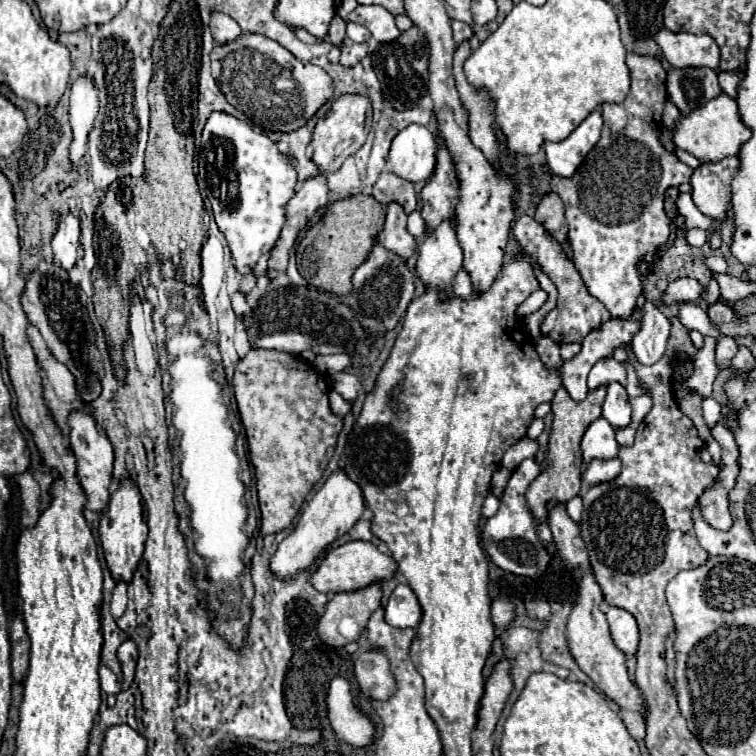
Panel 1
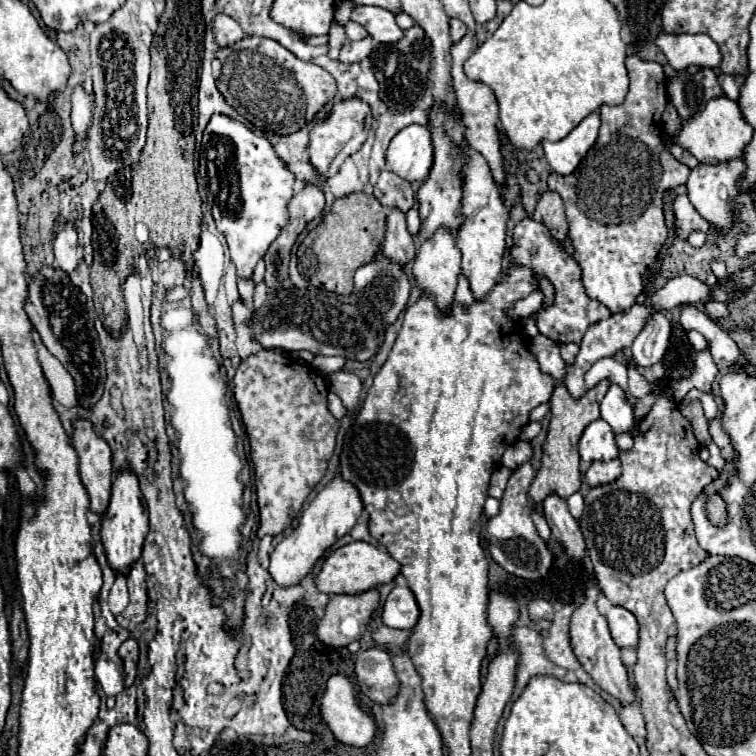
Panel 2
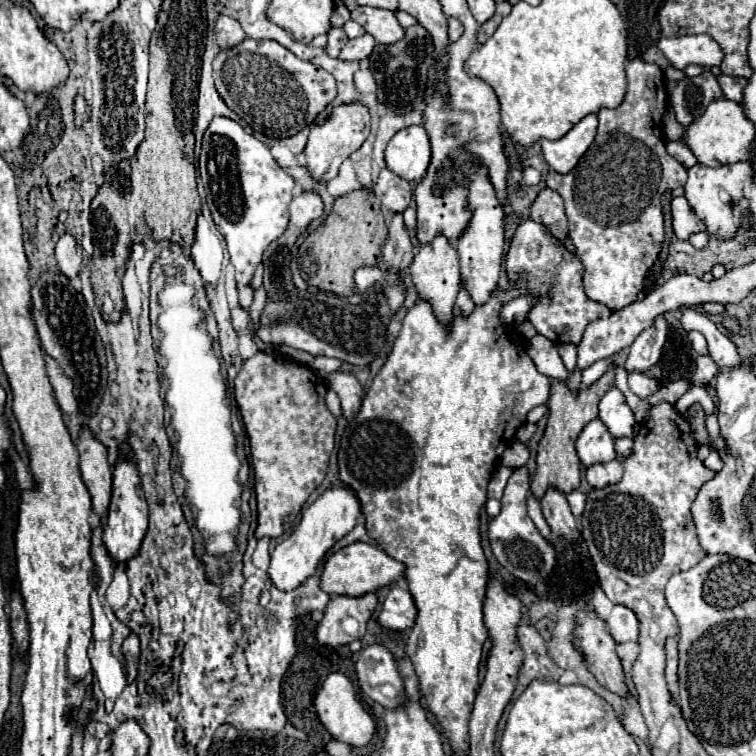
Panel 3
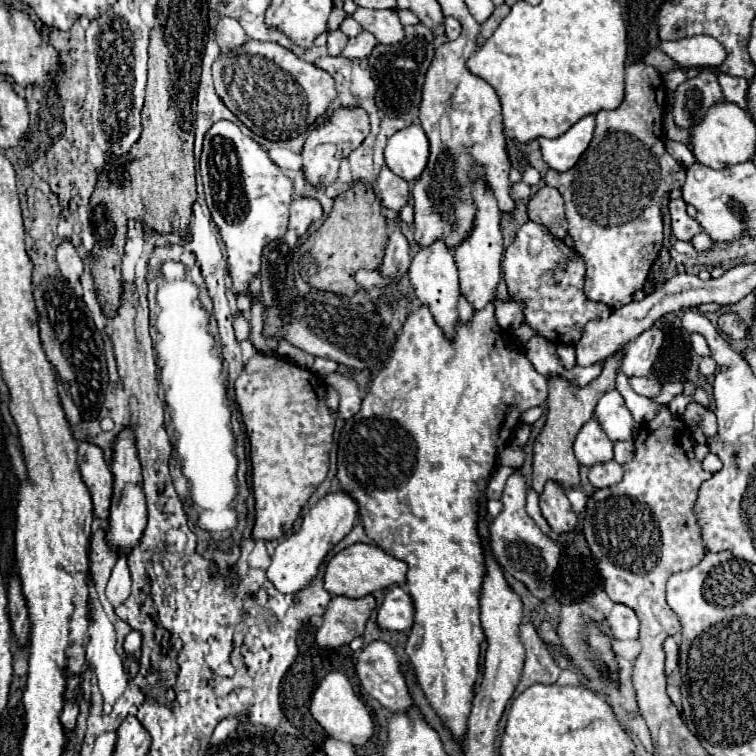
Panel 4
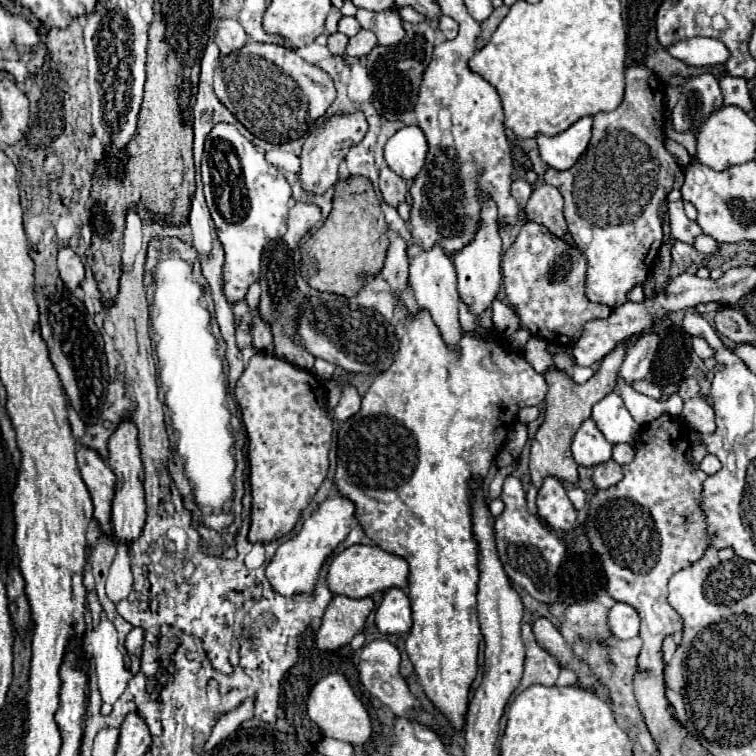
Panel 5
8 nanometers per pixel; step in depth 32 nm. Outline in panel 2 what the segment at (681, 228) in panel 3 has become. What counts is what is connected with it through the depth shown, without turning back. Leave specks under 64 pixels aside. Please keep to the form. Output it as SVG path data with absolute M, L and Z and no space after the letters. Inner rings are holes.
M686 194L676 196L674 216L676 216L676 232L694 232L694 230L708 232L710 230L710 224L696 212L696 208L692 208Z

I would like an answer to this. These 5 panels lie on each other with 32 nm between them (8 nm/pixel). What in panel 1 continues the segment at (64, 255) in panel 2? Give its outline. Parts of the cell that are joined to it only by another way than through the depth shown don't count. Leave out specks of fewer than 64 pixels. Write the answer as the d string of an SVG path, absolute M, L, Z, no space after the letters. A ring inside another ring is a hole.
M68 214L60 220L60 226L52 238L52 250L56 262L64 270L70 270L76 264L80 250L80 222L76 216Z

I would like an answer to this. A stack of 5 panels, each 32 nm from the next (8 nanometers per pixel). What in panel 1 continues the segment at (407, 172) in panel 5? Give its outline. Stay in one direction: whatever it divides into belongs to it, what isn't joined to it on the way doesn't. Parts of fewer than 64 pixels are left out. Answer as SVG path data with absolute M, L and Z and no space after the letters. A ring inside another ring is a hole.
M410 124L396 134L388 150L388 168L408 182L424 182L436 166L436 138L432 130Z

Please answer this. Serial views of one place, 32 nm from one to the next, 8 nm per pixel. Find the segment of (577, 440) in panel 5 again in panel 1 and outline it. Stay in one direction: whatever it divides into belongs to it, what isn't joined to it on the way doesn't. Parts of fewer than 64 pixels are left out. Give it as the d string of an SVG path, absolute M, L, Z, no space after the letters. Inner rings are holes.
M604 418L594 420L582 436L580 450L582 450L582 460L584 462L590 462L594 458L598 458L598 460L616 458L620 446L614 438L614 428Z

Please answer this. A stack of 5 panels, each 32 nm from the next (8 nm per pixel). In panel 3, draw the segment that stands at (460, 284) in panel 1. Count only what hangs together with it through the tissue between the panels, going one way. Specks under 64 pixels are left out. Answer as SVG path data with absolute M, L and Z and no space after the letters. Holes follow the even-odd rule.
M460 286L460 292L458 292L456 306L458 306L458 310L460 310L460 314L462 314L462 316L470 316L470 312L474 310L474 306L472 306L472 300L470 300L468 292L464 292L464 288L462 288L462 286Z

